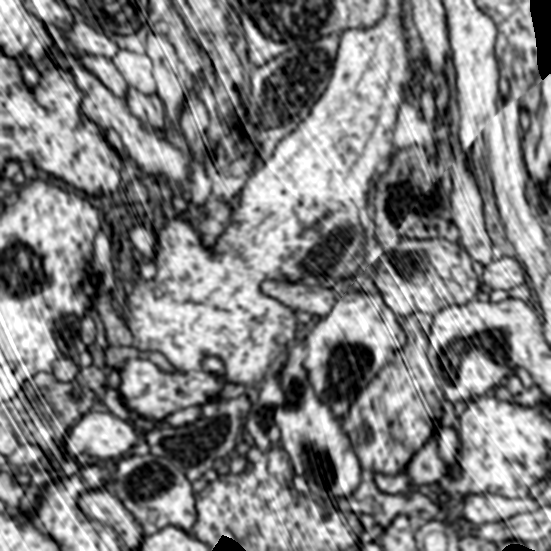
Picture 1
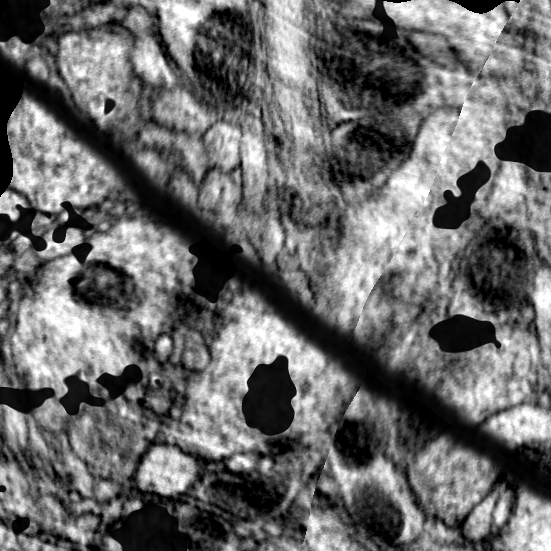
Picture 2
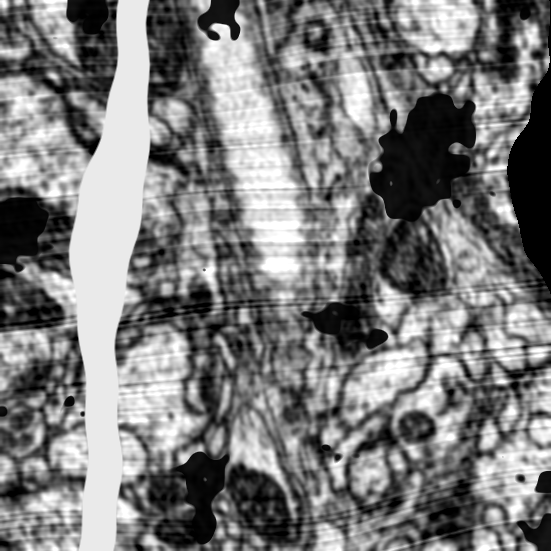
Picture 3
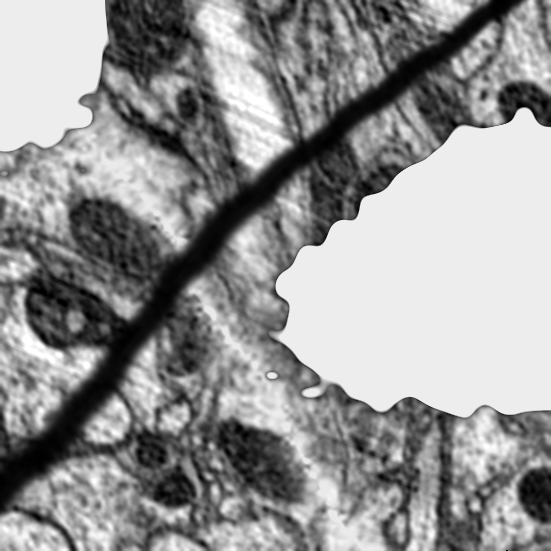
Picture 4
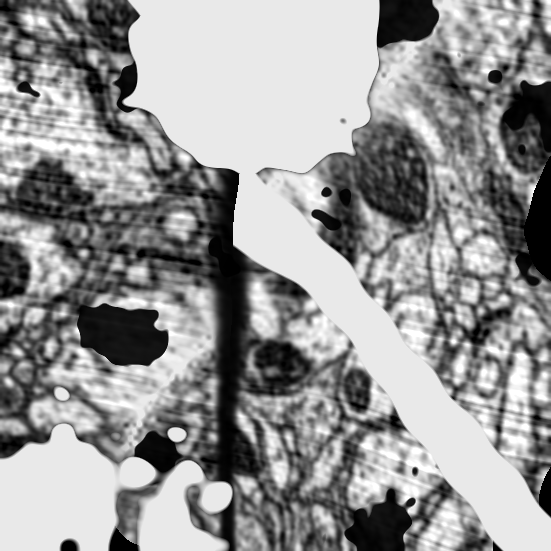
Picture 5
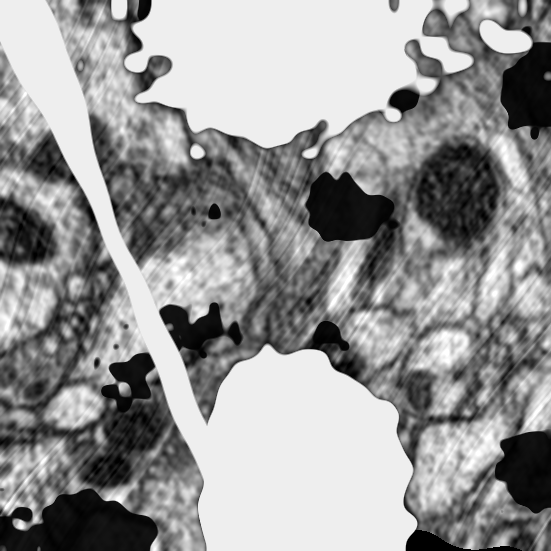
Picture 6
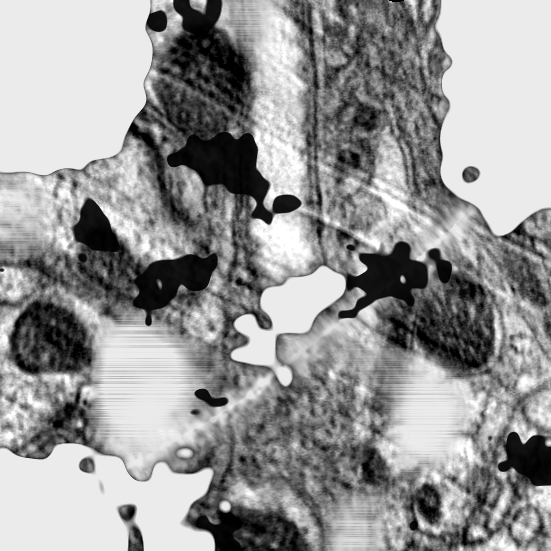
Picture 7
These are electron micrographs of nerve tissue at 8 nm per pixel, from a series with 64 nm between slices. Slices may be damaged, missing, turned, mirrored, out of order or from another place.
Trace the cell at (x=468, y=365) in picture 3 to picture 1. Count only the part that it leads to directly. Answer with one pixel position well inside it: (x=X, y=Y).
(x=468, y=209)

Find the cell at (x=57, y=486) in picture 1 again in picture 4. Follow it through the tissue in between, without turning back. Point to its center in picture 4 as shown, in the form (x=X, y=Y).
(x=94, y=500)

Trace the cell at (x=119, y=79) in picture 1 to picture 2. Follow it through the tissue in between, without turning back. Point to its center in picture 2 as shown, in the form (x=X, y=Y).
(x=191, y=153)

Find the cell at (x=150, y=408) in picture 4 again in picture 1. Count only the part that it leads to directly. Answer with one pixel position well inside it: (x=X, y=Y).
(x=295, y=226)

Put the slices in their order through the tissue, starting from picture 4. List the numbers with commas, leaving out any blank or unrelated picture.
4, 3, 7, 5, 6, 2, 1

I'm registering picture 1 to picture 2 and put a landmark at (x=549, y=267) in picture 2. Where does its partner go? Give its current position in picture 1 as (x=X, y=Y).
(x=468, y=191)

